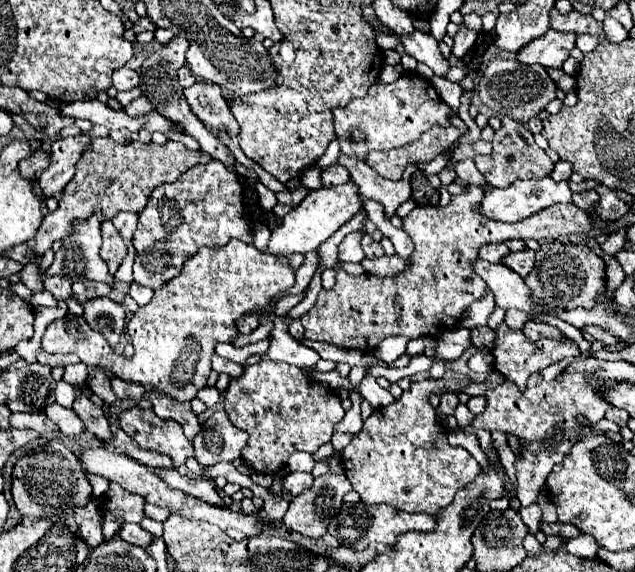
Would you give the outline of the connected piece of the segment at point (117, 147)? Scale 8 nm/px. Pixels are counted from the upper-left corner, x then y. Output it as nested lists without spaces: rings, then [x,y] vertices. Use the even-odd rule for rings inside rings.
[[[95,137],[91,149],[87,149],[83,153],[83,159],[77,163],[77,173],[71,179],[71,183],[67,183],[57,211],[45,215],[35,235],[31,257],[43,257],[45,251],[51,249],[53,241],[67,237],[71,233],[71,225],[75,221],[87,219],[91,211],[103,211],[107,219],[113,219],[117,211],[131,211],[131,213],[143,211],[151,191],[157,185],[173,183],[187,169],[209,161],[211,155],[203,151],[191,151],[179,141],[169,141],[167,145],[131,141],[129,145],[123,145],[113,141],[111,137]]]

